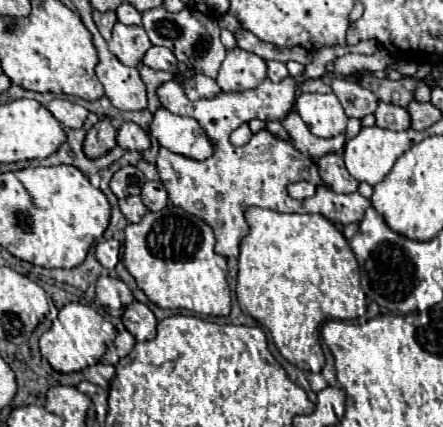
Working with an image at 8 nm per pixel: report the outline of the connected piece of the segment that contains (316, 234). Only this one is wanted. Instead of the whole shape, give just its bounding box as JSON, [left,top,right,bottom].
[237,207,367,373]

